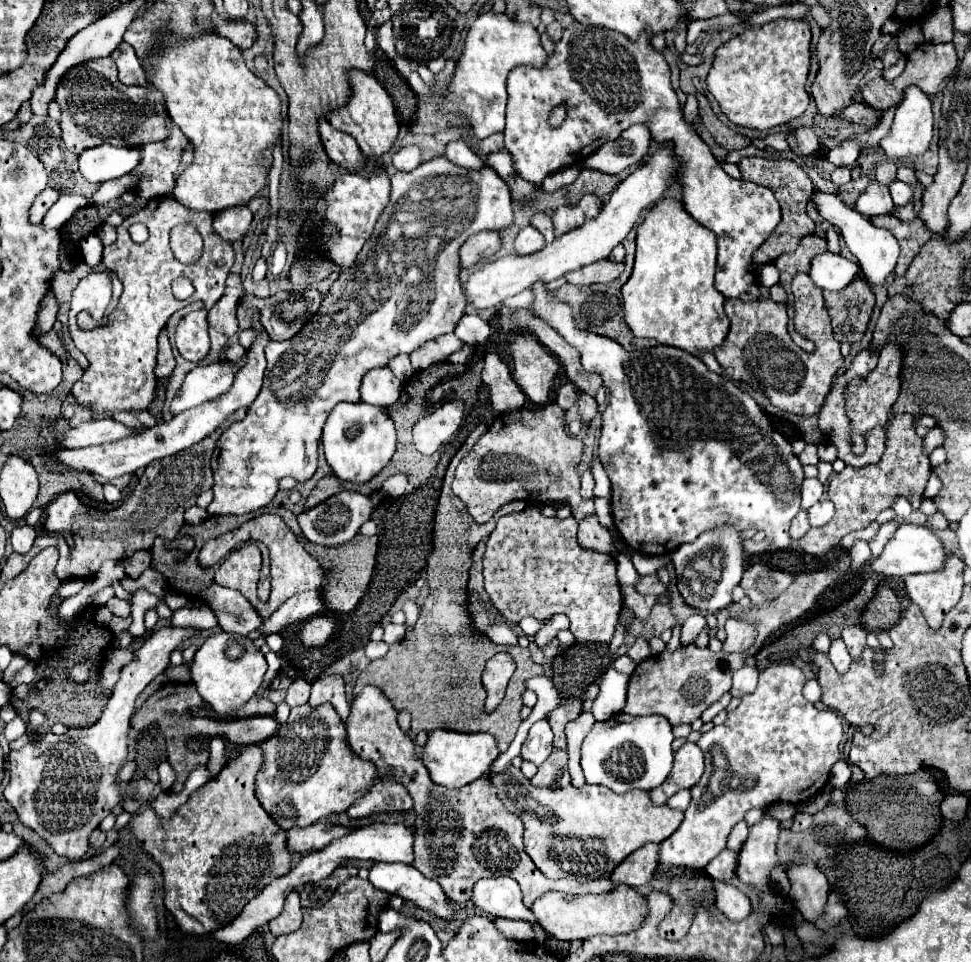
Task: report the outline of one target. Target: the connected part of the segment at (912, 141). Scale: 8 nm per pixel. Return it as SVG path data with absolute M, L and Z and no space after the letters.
M908 86L896 110L890 136L882 138L880 148L888 158L922 156L930 146L932 126L932 100L920 88Z

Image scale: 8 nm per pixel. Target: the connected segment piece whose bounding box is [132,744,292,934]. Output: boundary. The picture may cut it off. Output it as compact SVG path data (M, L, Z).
M258 744L242 746L240 754L226 762L220 774L194 792L188 802L184 802L168 820L162 820L150 804L132 820L132 832L162 866L166 908L178 906L188 916L192 916L196 922L190 924L190 930L196 930L198 934L206 934L230 924L252 898L256 898L272 880L282 878L292 868L286 832L278 828L278 824L272 820L272 816L268 816L256 798L254 782L260 766L262 754Z

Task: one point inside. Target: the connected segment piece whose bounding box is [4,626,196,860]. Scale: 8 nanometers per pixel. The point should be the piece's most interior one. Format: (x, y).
(63, 786)

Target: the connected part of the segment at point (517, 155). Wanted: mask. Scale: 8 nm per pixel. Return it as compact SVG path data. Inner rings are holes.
M580 22L570 24L564 30L562 40L556 44L554 54L548 56L546 64L540 68L534 66L516 66L508 74L508 108L506 108L506 130L504 144L514 158L514 168L518 176L532 184L540 184L548 174L562 170L564 166L578 166L586 156L596 152L604 142L616 140L622 130L632 124L644 122L650 126L654 140L658 142L674 142L674 150L682 160L678 180L684 186L684 208L688 214L710 228L718 236L718 268L716 268L716 290L726 298L742 298L756 300L760 294L760 286L756 284L756 270L752 266L752 252L770 236L774 226L780 222L780 204L774 198L774 192L766 186L758 186L748 180L730 178L712 156L708 144L694 134L694 130L684 122L676 92L670 86L670 68L662 56L652 46L650 30L642 32L636 42L626 38L624 34L608 28L586 28ZM560 104L568 104L566 122L558 128L548 124L550 110Z

